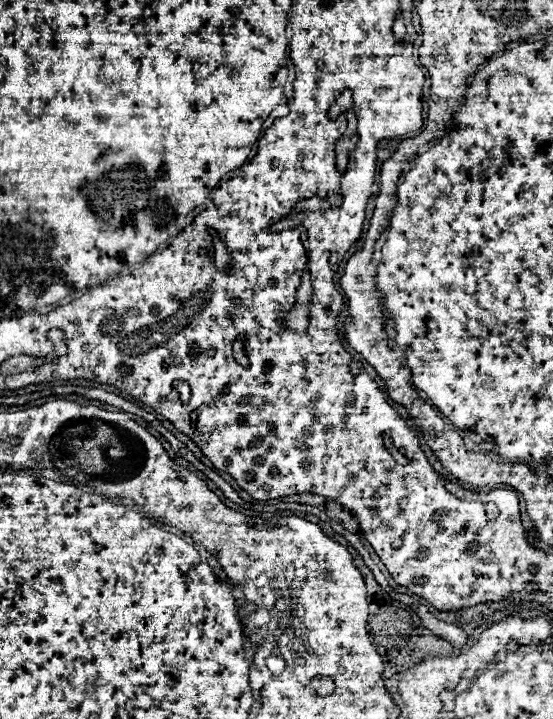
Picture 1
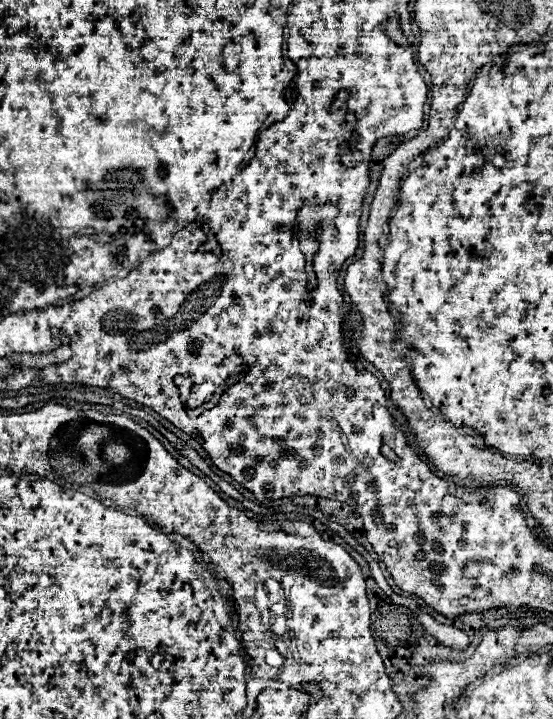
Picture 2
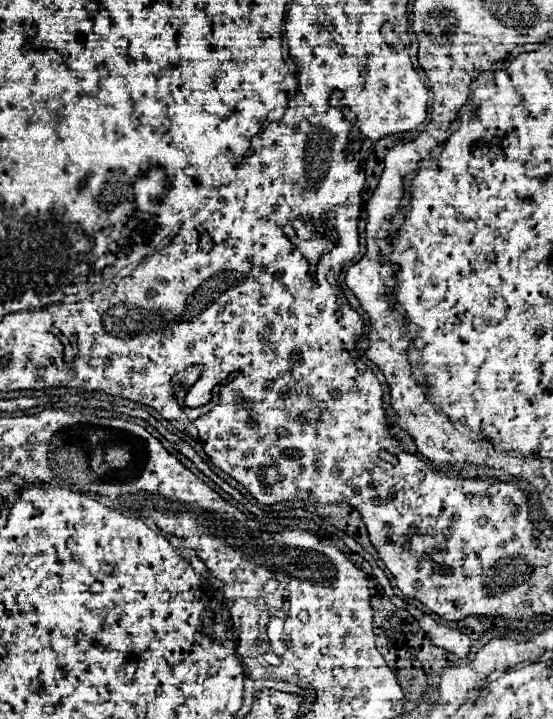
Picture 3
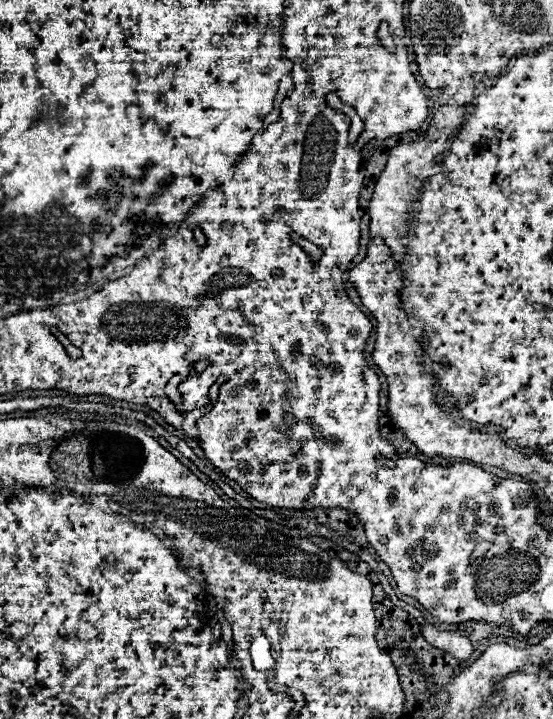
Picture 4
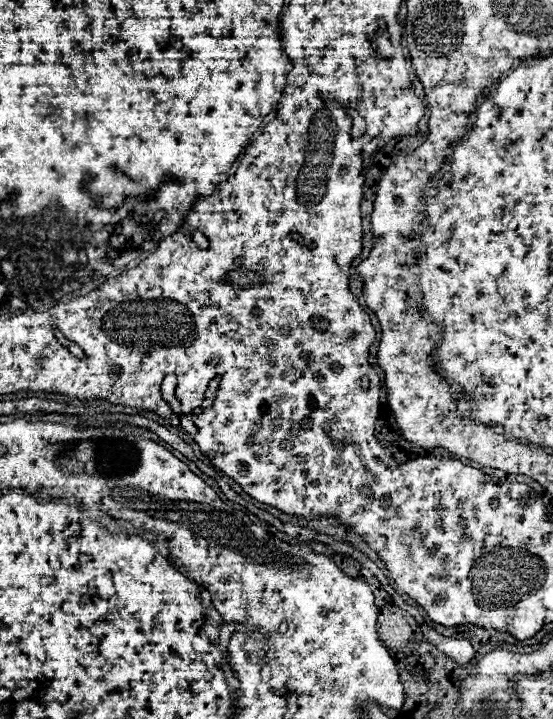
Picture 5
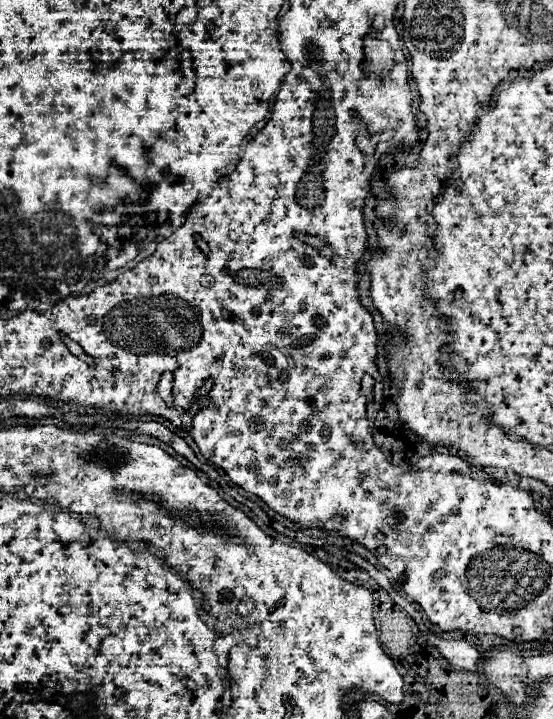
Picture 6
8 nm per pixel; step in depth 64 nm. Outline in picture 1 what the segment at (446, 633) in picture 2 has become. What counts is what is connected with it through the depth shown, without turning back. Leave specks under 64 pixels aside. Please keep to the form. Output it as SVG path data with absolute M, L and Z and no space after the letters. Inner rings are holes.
M417 605L412 609L417 610L416 613L420 616L420 620L424 622L424 626L426 626L428 630L432 630L432 634L448 640L448 642L454 644L454 646L464 646L464 644L466 644L466 634L464 634L464 630L458 628L456 624L442 622L442 620L438 620L438 618L434 618L434 616L426 610L426 606L424 605Z

